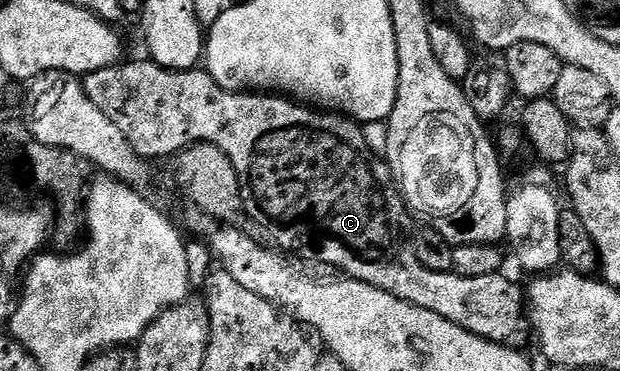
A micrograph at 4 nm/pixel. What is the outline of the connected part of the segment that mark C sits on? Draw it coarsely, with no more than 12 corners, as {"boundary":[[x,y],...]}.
{"boundary":[[148,58],[84,73],[146,160],[219,146],[278,249],[530,343],[501,272],[427,270],[360,123]]}

